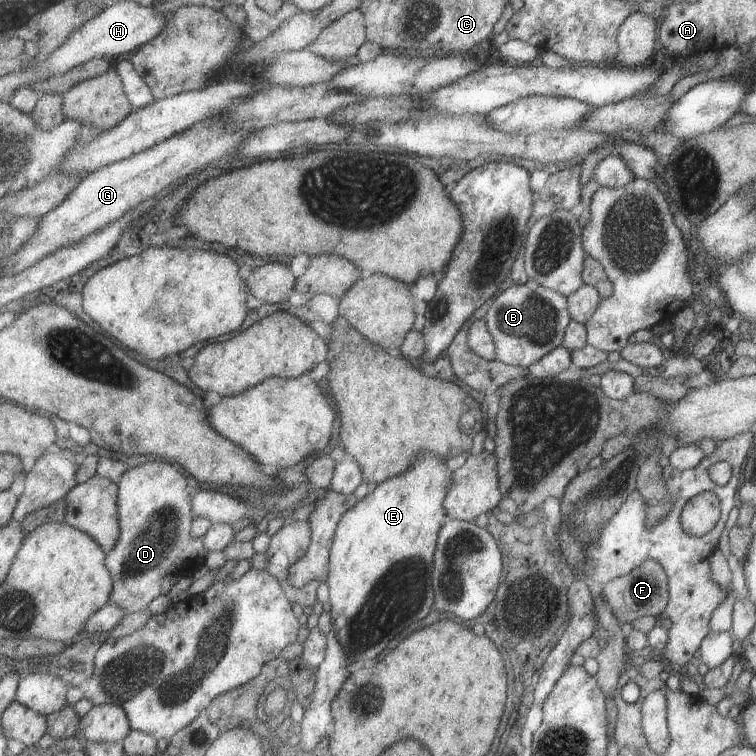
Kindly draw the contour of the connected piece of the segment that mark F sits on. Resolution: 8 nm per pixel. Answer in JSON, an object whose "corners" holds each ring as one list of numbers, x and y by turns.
{"corners":[[649,559,626,575,603,583,600,595,618,623,631,623,641,616,659,616,668,599,668,580,660,564]]}

